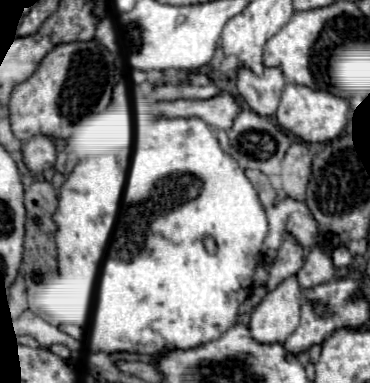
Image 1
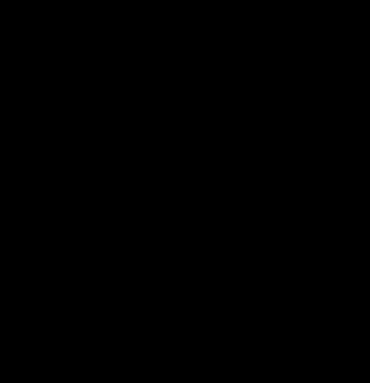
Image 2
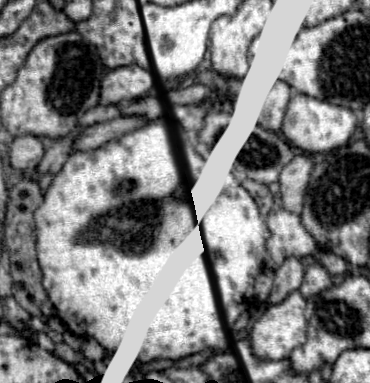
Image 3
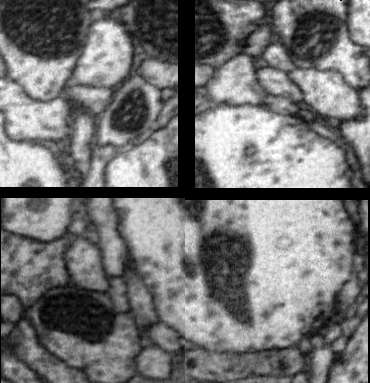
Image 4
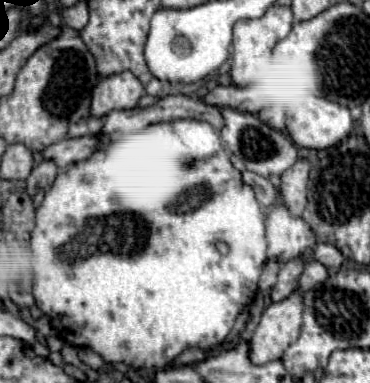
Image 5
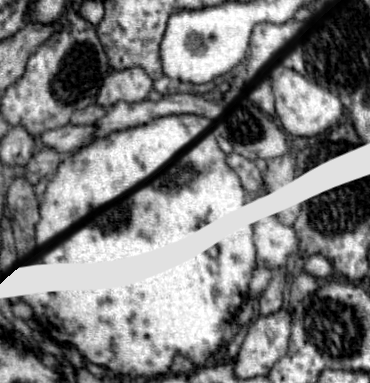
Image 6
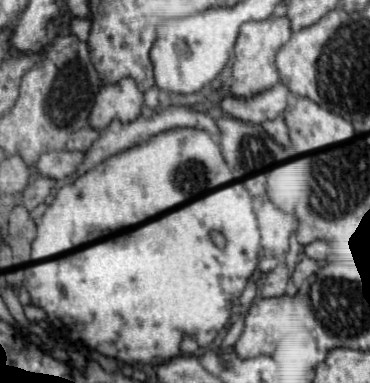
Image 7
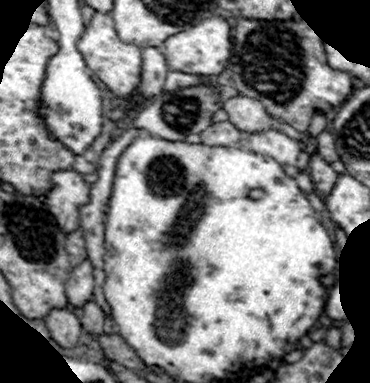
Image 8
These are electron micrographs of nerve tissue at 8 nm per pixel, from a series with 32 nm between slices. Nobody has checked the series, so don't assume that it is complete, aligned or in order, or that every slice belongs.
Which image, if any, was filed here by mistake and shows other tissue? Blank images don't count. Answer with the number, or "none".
none

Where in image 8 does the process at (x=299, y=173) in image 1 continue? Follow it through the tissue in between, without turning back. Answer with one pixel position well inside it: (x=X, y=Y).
(x=249, y=115)

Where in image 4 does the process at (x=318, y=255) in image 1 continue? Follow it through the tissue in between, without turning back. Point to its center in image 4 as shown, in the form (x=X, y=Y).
(x=275, y=54)

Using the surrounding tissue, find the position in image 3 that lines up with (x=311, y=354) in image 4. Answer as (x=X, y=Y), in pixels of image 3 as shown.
(x=34, y=314)

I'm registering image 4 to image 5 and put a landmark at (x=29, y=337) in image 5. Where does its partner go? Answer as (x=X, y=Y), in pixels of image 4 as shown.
(x=328, y=355)

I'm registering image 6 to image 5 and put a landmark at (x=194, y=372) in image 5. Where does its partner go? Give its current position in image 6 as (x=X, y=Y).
(x=182, y=382)

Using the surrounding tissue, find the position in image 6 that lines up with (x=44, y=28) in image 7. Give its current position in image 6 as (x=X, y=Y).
(x=56, y=8)

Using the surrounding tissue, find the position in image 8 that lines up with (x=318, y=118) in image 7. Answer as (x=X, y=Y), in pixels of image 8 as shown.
(x=191, y=39)

